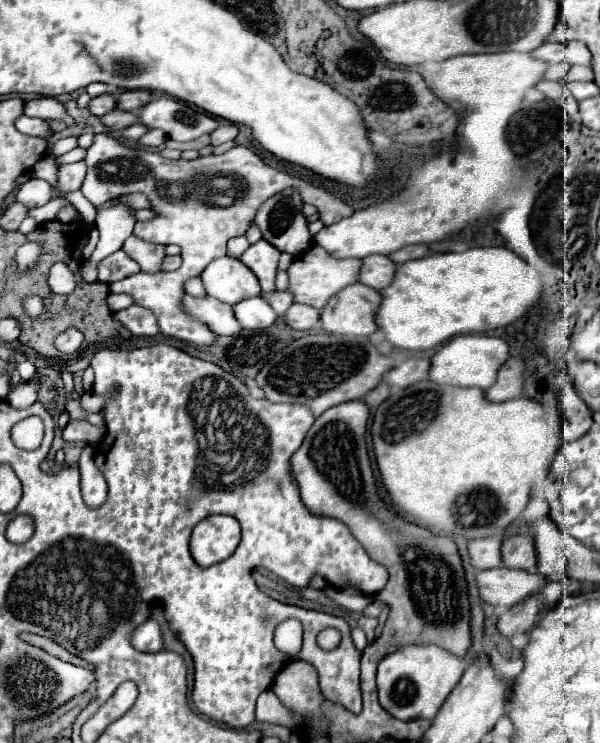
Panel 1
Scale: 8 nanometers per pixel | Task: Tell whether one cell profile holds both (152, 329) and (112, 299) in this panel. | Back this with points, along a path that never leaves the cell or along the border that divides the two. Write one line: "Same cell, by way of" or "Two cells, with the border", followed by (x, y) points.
Two cells, with the border (113, 314), (116, 314), (118, 311), (122, 311), (122, 309), (128, 309), (128, 307), (131, 307), (134, 304)

